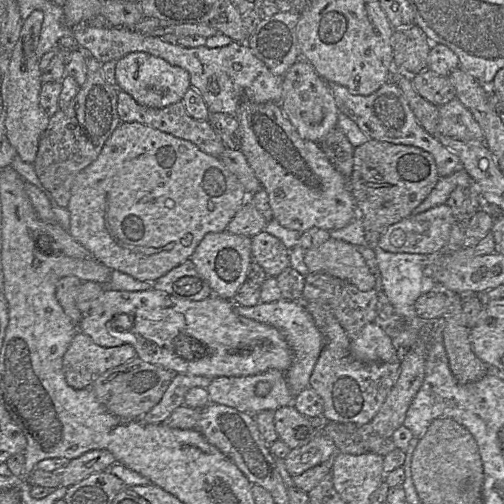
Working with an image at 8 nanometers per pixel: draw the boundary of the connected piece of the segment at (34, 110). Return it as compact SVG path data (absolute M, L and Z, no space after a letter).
M35 10L24 20L19 38L10 55L9 78L6 88L5 139L9 141L15 148L17 155L26 163L33 163L35 161L41 135L49 122L49 117L44 113L39 104L39 95L43 83L36 57L36 48L43 18L43 12Z

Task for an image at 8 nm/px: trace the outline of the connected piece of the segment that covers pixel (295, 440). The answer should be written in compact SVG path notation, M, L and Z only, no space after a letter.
M293 405L276 409L274 424L278 439L290 449L306 445L318 432L312 420L299 413Z

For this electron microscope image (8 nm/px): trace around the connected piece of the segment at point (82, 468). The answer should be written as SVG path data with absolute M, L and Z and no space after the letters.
M106 449L90 450L68 461L58 472L60 486L70 487L95 472L107 470L114 464L114 455Z

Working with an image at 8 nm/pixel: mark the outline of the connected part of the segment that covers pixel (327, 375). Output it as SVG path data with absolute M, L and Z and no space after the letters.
M303 302L324 338L324 346L313 368L308 386L312 388L323 401L323 419L328 422L353 423L359 427L368 427L397 381L400 369L400 358L395 358L389 362L363 362L357 360L352 356L350 351L351 338L331 310L317 302Z

